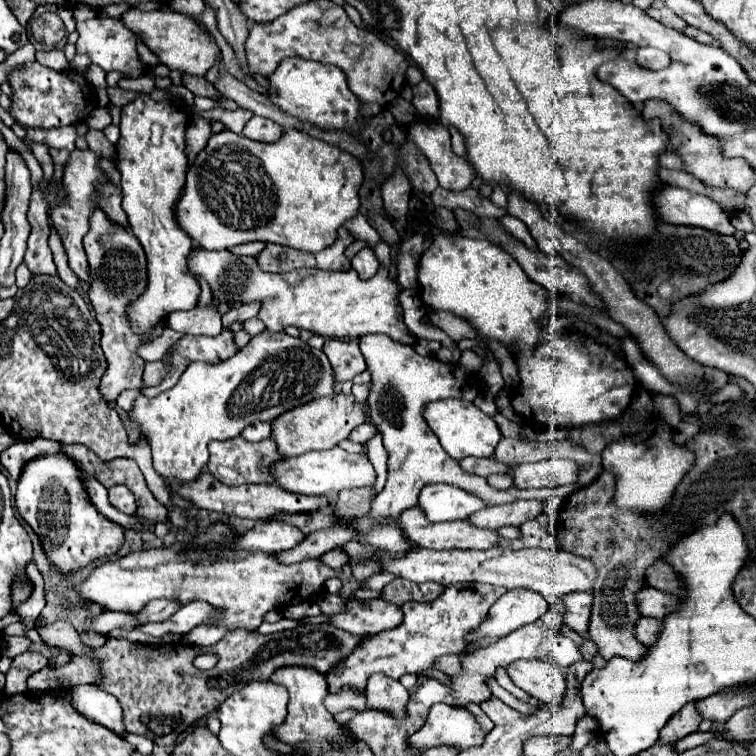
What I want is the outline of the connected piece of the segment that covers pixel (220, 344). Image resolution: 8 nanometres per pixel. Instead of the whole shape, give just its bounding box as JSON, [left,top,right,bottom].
[141,330,237,398]

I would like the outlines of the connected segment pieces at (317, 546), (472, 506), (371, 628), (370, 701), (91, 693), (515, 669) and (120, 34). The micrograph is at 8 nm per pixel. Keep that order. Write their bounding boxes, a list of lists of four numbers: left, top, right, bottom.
[[277,524,357,564],[419,484,487,522],[331,598,403,636],[365,674,409,718],[71,686,127,734],[507,660,567,708],[77,18,145,78]]

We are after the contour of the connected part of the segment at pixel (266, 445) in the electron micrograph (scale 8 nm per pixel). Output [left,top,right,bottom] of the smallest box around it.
[207,436,285,486]

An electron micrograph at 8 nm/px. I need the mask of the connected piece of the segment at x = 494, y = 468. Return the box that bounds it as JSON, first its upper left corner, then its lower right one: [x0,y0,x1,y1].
[459,456,513,476]

